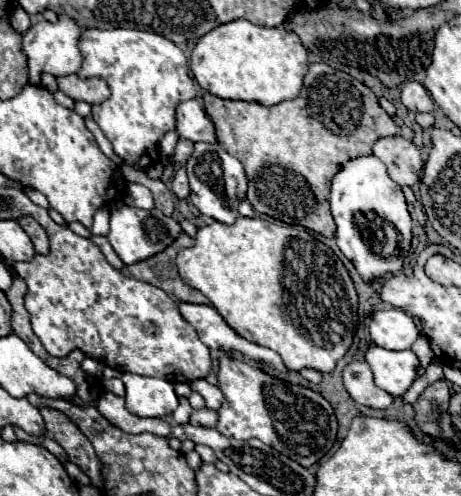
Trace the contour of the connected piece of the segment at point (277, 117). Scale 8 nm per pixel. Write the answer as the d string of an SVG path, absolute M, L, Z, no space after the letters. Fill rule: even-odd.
M324 62L310 64L310 70L304 78L302 92L294 100L286 100L272 108L264 108L256 102L224 100L224 98L216 98L214 94L204 92L204 108L216 126L218 144L228 154L238 158L246 170L246 178L248 178L246 198L252 204L252 208L260 214L272 216L286 224L304 226L326 238L334 238L336 234L336 224L332 220L330 204L328 204L330 182L336 170L340 170L340 166L348 158L372 154L372 144L378 138L400 134L400 128L380 108L378 98L374 96L370 88L366 88L362 82L358 82L350 74L336 70Z

